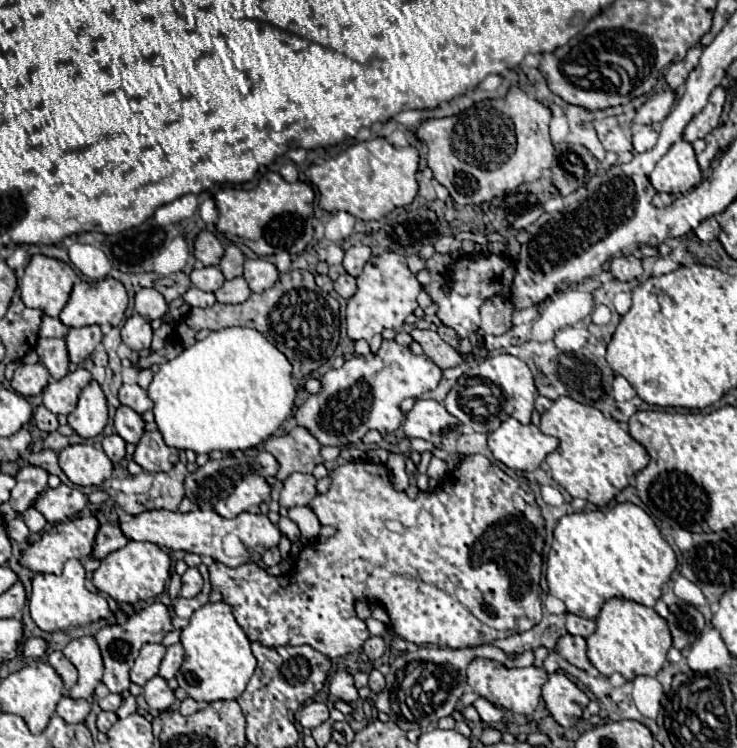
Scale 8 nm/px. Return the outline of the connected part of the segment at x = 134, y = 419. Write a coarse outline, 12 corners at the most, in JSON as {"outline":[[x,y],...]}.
{"outline":[[119,407],[115,431],[127,443],[137,445],[145,421],[129,407]]}

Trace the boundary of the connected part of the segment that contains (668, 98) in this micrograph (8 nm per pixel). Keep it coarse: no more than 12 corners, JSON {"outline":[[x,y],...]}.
{"outline":[[661,91],[635,115],[635,123],[663,121],[675,101],[673,91]]}

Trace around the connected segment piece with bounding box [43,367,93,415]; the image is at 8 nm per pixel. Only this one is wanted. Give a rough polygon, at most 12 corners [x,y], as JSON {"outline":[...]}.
{"outline":[[87,369],[51,381],[43,405],[55,415],[69,415],[93,375]]}

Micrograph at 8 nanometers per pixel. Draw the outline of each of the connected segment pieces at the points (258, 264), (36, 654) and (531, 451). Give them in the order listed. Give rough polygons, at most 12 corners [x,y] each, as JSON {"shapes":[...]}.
{"shapes":[[[245,261],[245,281],[253,293],[263,293],[279,279],[273,263]],[[39,637],[23,643],[27,661],[39,659],[45,651],[45,641]],[[507,419],[489,433],[493,457],[535,471],[559,447],[535,425]]]}

